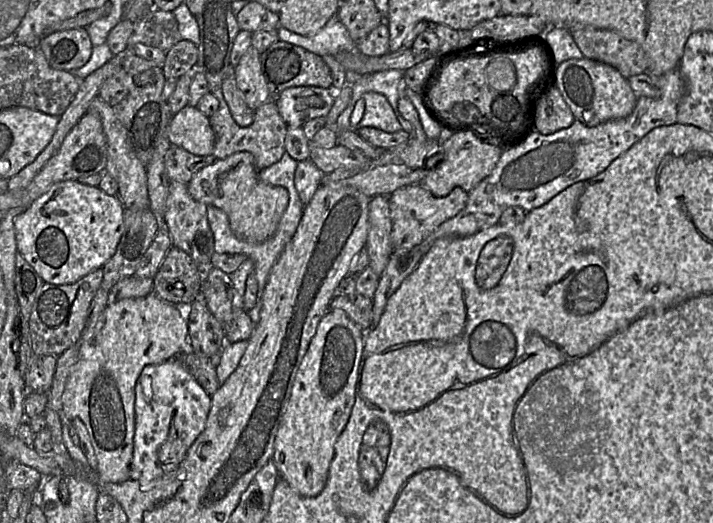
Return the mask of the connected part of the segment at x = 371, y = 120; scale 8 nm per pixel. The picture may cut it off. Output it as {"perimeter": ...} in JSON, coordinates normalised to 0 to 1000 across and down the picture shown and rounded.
{"perimeter":[[[513,176],[504,189],[511,191],[511,216],[504,243],[523,243],[539,252],[565,249],[543,187],[530,176]]]}

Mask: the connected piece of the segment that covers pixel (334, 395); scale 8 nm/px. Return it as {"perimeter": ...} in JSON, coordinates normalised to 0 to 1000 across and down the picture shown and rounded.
{"perimeter":[[[461,591],[447,616],[415,713],[381,878],[391,912],[422,948],[442,950],[459,924],[470,847],[487,813],[498,771],[511,641],[512,635],[482,595]]]}

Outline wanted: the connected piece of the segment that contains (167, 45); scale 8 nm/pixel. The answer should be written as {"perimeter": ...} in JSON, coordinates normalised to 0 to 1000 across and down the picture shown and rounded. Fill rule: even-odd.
{"perimeter":[[[216,15],[202,34],[188,44],[188,59],[180,76],[180,94],[201,82],[236,99],[254,75],[243,23]]]}

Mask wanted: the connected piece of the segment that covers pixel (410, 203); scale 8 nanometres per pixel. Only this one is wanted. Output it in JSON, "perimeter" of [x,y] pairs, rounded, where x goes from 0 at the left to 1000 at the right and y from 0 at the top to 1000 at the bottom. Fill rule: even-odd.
{"perimeter":[[[578,352],[555,361],[544,375],[544,384],[550,419],[551,476],[579,474],[589,468],[616,430],[651,400],[656,369],[648,359],[637,359],[627,375],[612,377],[589,352]]]}

